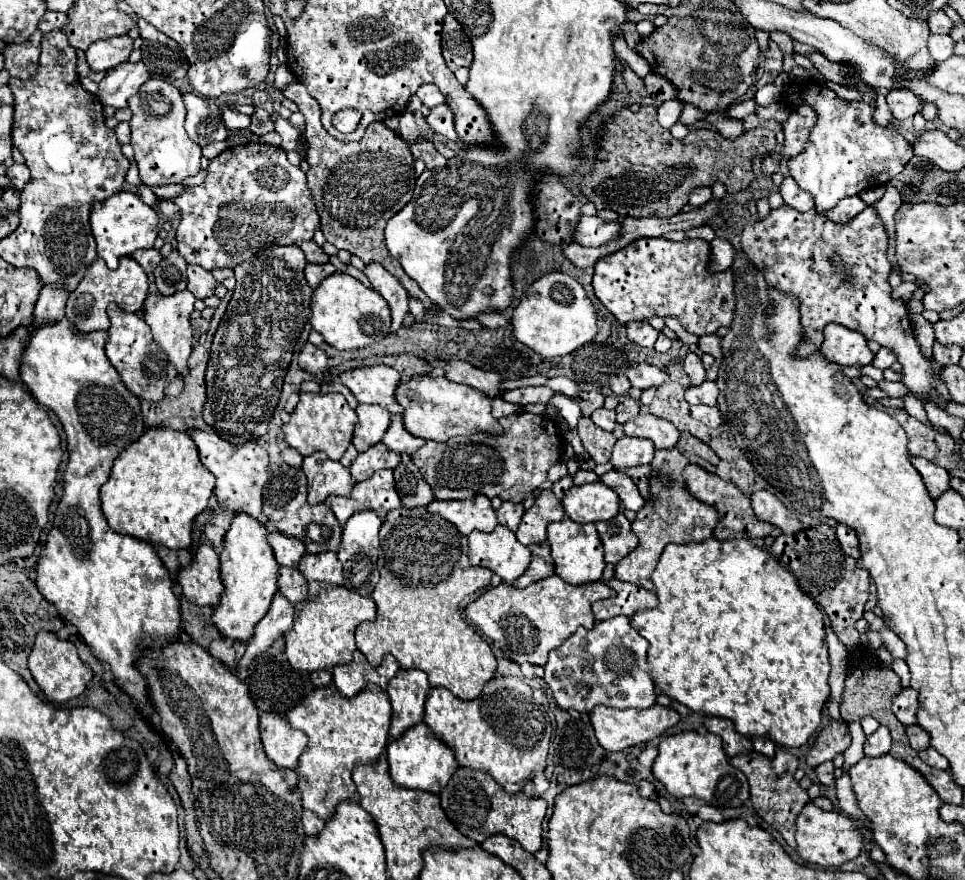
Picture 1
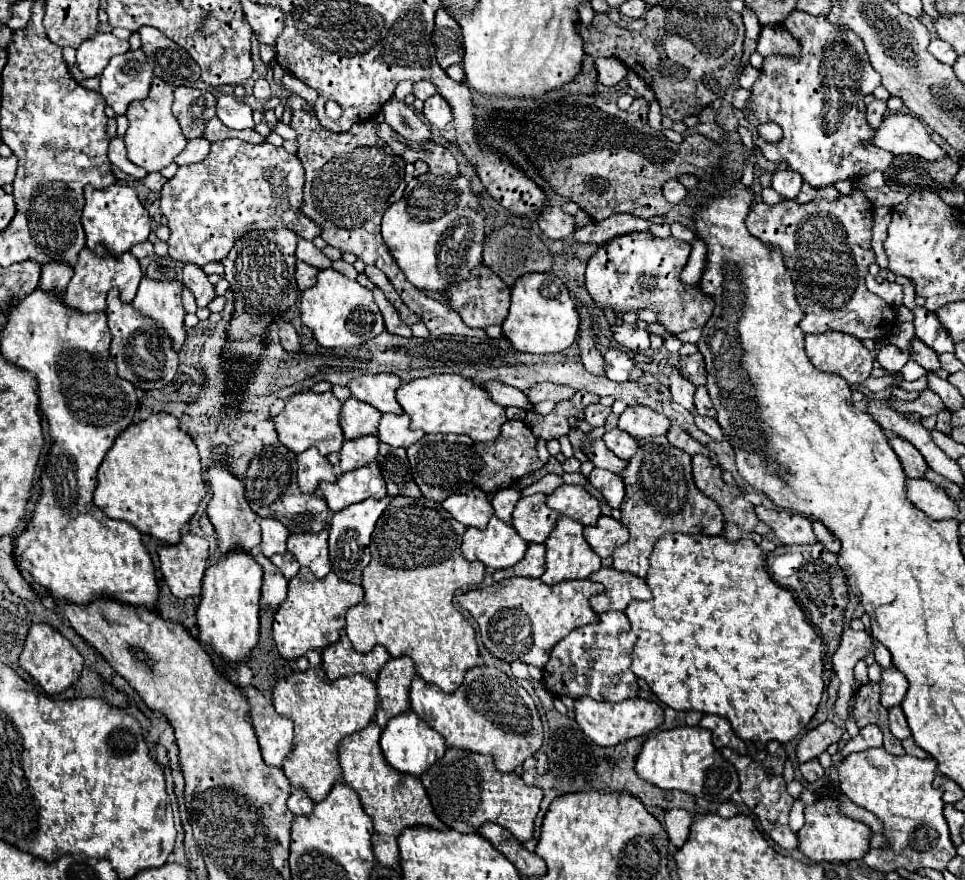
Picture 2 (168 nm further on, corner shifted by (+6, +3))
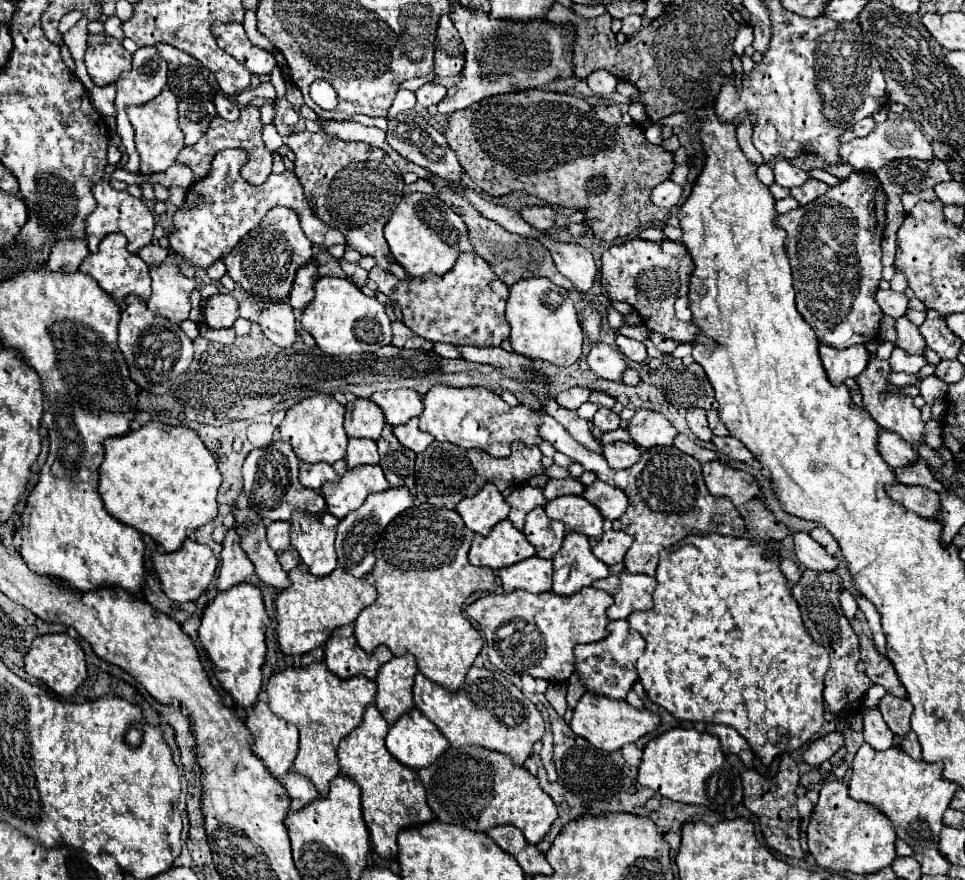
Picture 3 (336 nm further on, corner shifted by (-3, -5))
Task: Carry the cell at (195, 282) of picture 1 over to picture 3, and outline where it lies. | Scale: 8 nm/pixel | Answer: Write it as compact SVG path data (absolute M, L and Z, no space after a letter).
M217 293L209 297L205 305L205 317L211 329L233 327L235 319L239 317L239 303L231 293Z

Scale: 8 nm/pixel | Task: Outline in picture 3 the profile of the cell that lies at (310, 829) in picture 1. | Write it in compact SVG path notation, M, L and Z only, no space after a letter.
M289 771L285 777L279 779L279 783L285 787L291 799L291 811L299 811L317 799L317 789L313 787L313 783L295 771Z

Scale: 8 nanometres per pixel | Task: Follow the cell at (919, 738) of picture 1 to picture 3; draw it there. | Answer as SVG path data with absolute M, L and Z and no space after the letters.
M887 693L881 699L879 711L881 711L885 723L889 725L889 729L897 737L903 737L911 729L909 727L909 719L911 719L911 713L913 713L913 705L905 697L895 697L895 695Z

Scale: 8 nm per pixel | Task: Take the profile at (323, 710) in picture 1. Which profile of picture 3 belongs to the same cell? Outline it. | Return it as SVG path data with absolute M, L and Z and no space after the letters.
M313 661L307 667L283 669L271 675L265 691L269 695L269 709L281 719L297 725L301 733L299 753L295 757L293 769L309 777L319 795L325 797L329 793L329 781L339 773L339 741L361 725L365 707L375 701L375 683L367 677L339 679L327 669L323 661Z

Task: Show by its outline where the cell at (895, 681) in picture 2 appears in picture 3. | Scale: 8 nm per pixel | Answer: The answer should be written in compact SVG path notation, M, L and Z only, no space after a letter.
M859 635L859 651L861 651L861 661L865 665L865 673L873 683L883 685L887 689L887 693L893 693L897 697L907 695L903 689L903 683L899 681L899 677L891 665L891 661L883 653L877 651L871 637Z

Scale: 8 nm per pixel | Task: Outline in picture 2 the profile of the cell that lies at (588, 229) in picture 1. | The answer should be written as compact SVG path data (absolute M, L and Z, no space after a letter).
M560 207L542 209L538 215L538 225L550 239L566 239L576 231L576 219L568 213L562 213Z

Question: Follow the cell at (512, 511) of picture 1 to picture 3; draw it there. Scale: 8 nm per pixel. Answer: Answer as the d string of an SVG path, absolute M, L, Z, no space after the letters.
M529 483L515 487L515 491L507 497L507 503L511 505L511 513L509 519L511 523L521 531L523 529L523 521L525 515L535 509L535 507L545 507L547 499L543 497L543 489L541 487L533 487Z

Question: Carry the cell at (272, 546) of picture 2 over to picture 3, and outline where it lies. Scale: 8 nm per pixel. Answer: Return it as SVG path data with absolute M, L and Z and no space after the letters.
M273 521L267 527L267 541L277 553L289 547L289 527L291 527L289 521Z

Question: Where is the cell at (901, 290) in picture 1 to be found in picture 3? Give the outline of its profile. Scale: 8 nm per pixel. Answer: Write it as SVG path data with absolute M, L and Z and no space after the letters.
M879 289L877 295L875 295L875 299L877 299L881 311L883 311L885 315L891 315L893 319L903 317L905 311L907 311L907 297L905 297L903 293L895 293L895 291L891 291L891 289L889 289L889 291Z

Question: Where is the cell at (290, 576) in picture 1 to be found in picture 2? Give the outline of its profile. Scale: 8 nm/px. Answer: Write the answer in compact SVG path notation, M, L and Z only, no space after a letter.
M290 553L274 555L274 557L270 557L270 561L278 567L278 571L280 571L286 579L292 579L292 577L298 573L298 569L300 569L298 561L296 561L296 559L294 559L294 555L290 555Z

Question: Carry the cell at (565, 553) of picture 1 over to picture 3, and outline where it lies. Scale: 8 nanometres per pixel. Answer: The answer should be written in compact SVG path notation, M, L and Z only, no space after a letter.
M569 531L553 557L553 591L557 595L573 595L607 575L609 567L591 553L587 537Z

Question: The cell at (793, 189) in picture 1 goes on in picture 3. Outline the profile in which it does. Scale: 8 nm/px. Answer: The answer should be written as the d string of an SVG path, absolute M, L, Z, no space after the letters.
M779 159L779 161L775 161L775 163L773 163L773 173L775 173L775 183L779 183L781 187L787 187L787 189L799 187L799 185L803 185L803 183L809 179L807 171L793 167L793 165L789 163L789 159Z

